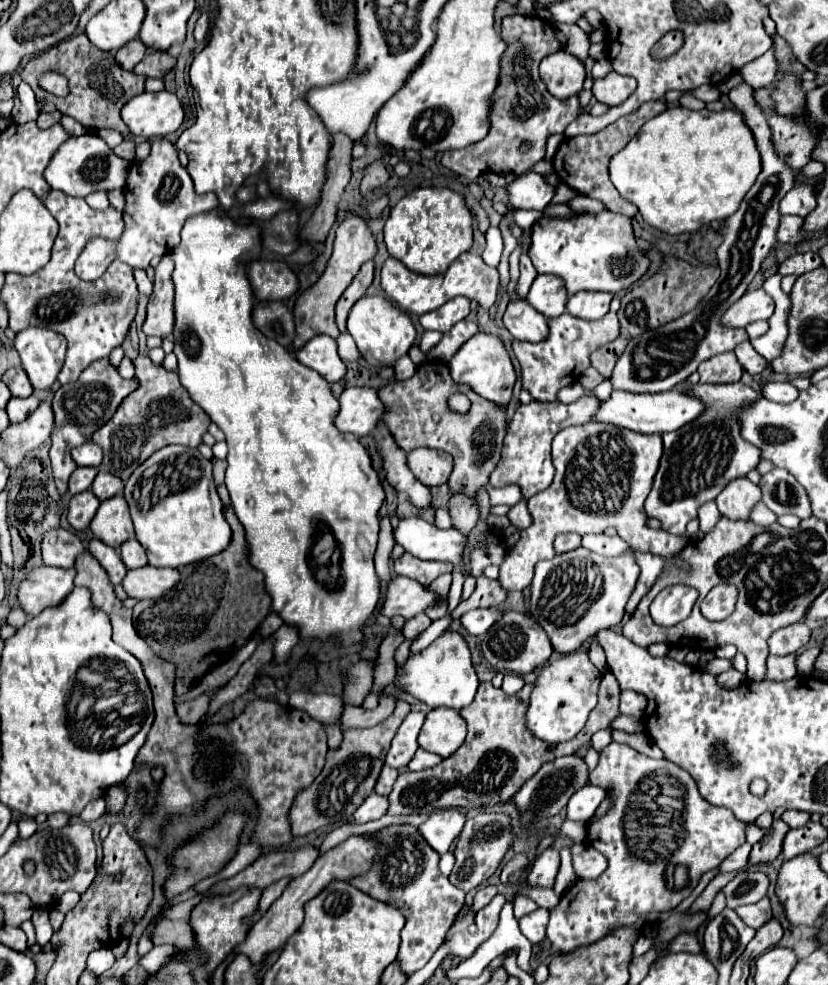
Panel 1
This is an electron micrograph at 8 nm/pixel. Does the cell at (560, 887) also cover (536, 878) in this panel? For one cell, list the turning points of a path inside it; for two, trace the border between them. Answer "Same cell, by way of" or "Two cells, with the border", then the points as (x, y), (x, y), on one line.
Two cells, with the border (553, 888), (554, 881), (556, 875), (558, 874), (561, 863), (559, 851)

